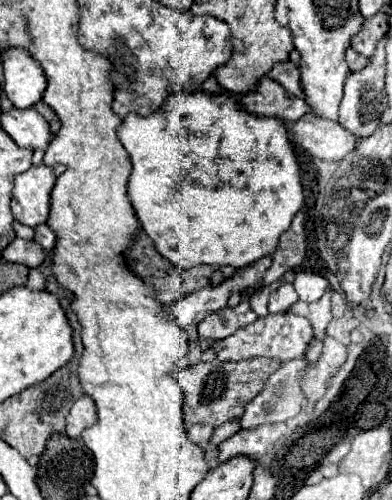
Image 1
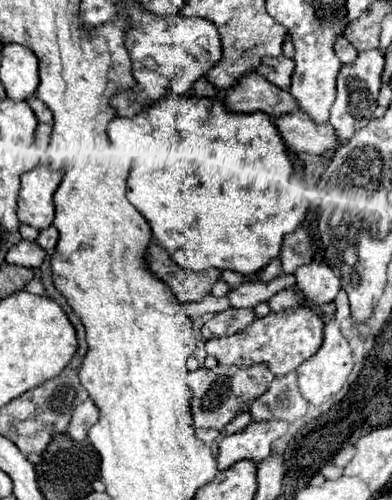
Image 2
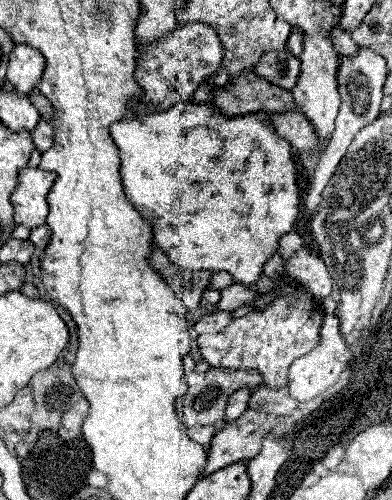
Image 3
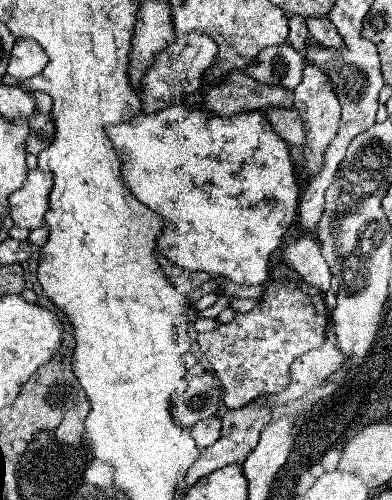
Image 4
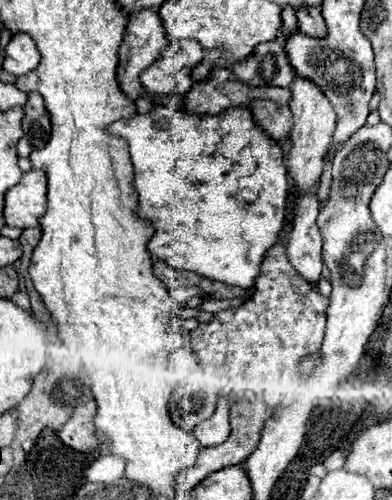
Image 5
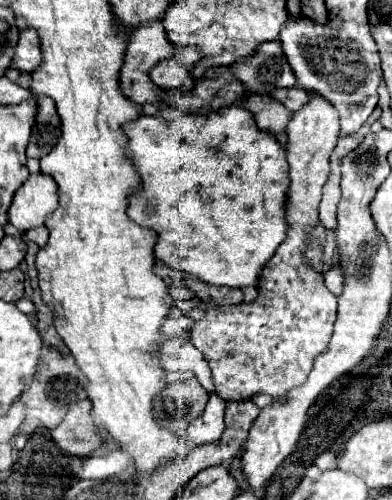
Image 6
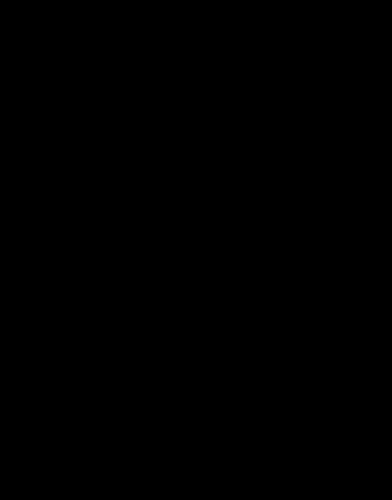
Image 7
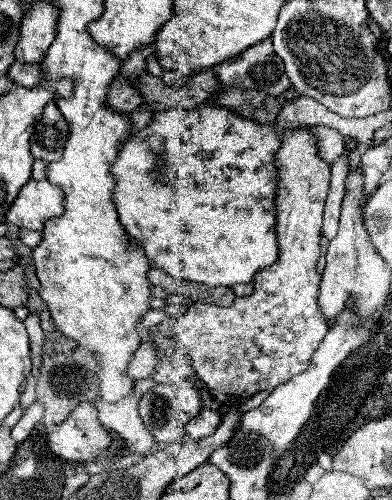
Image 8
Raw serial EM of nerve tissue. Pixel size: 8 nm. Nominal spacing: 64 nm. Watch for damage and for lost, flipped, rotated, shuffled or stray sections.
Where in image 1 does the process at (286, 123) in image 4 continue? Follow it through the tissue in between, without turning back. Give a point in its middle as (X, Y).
(323, 139)

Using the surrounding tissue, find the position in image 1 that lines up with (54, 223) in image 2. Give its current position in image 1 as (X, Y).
(48, 221)

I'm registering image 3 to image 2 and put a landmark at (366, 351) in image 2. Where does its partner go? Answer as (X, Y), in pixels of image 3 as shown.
(360, 349)

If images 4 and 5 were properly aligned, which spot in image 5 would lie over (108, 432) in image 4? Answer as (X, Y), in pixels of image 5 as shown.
(114, 432)

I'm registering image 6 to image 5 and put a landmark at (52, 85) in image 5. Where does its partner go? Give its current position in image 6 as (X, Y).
(58, 85)

